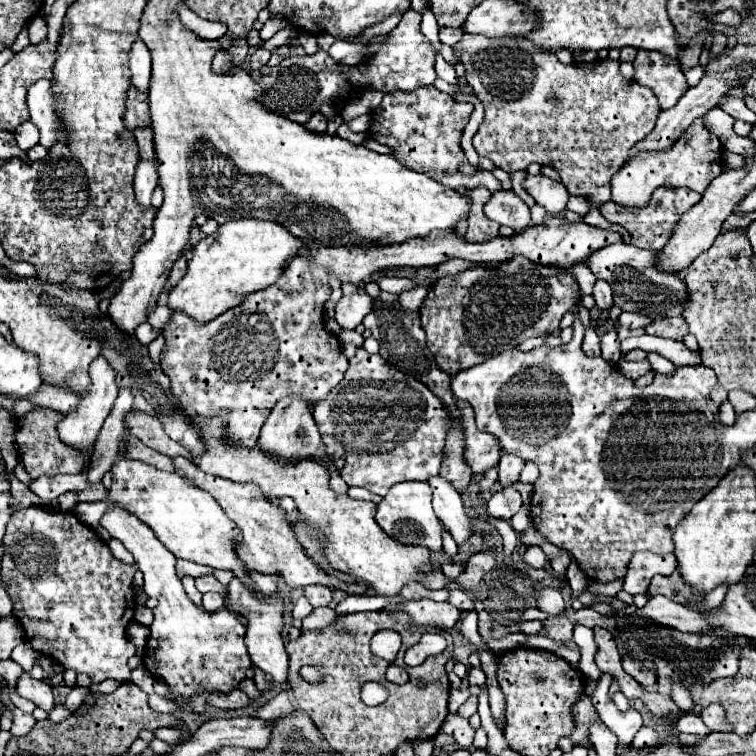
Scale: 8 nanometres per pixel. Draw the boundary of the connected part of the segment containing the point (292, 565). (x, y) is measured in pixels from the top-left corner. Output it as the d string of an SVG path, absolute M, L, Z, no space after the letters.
M175 457L173 459L175 471L179 475L185 475L187 479L191 479L195 485L199 485L201 489L209 491L215 501L221 505L221 509L227 513L227 517L237 525L237 529L241 531L241 539L235 543L235 553L237 557L249 565L249 569L255 569L259 573L265 575L281 575L283 581L289 587L305 587L311 583L321 583L327 587L335 587L335 589L343 589L345 593L355 593L361 595L365 593L367 585L365 583L341 583L335 577L325 575L303 551L303 547L297 543L295 533L291 529L291 525L287 523L283 511L273 505L271 501L267 501L251 483L233 483L215 475L207 475L199 469L199 465L195 463L195 459L191 457Z

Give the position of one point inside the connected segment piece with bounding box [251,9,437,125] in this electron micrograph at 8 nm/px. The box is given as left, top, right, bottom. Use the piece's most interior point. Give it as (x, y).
(296, 89)

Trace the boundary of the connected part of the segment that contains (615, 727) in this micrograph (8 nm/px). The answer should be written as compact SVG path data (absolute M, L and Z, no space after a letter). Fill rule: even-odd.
M603 673L597 679L597 687L595 687L595 693L591 695L591 699L593 699L595 709L599 711L601 721L619 737L621 745L630 747L636 733L643 726L643 719L640 713L633 708L627 710L627 713L617 711L617 707L609 701L609 697L605 693L605 691L609 691L611 683L613 683L613 677L609 673Z

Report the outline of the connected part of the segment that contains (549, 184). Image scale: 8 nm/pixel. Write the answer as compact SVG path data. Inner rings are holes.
M539 173L539 175L527 175L523 185L533 195L537 205L545 207L549 215L557 215L565 209L569 193L561 181L553 181Z

